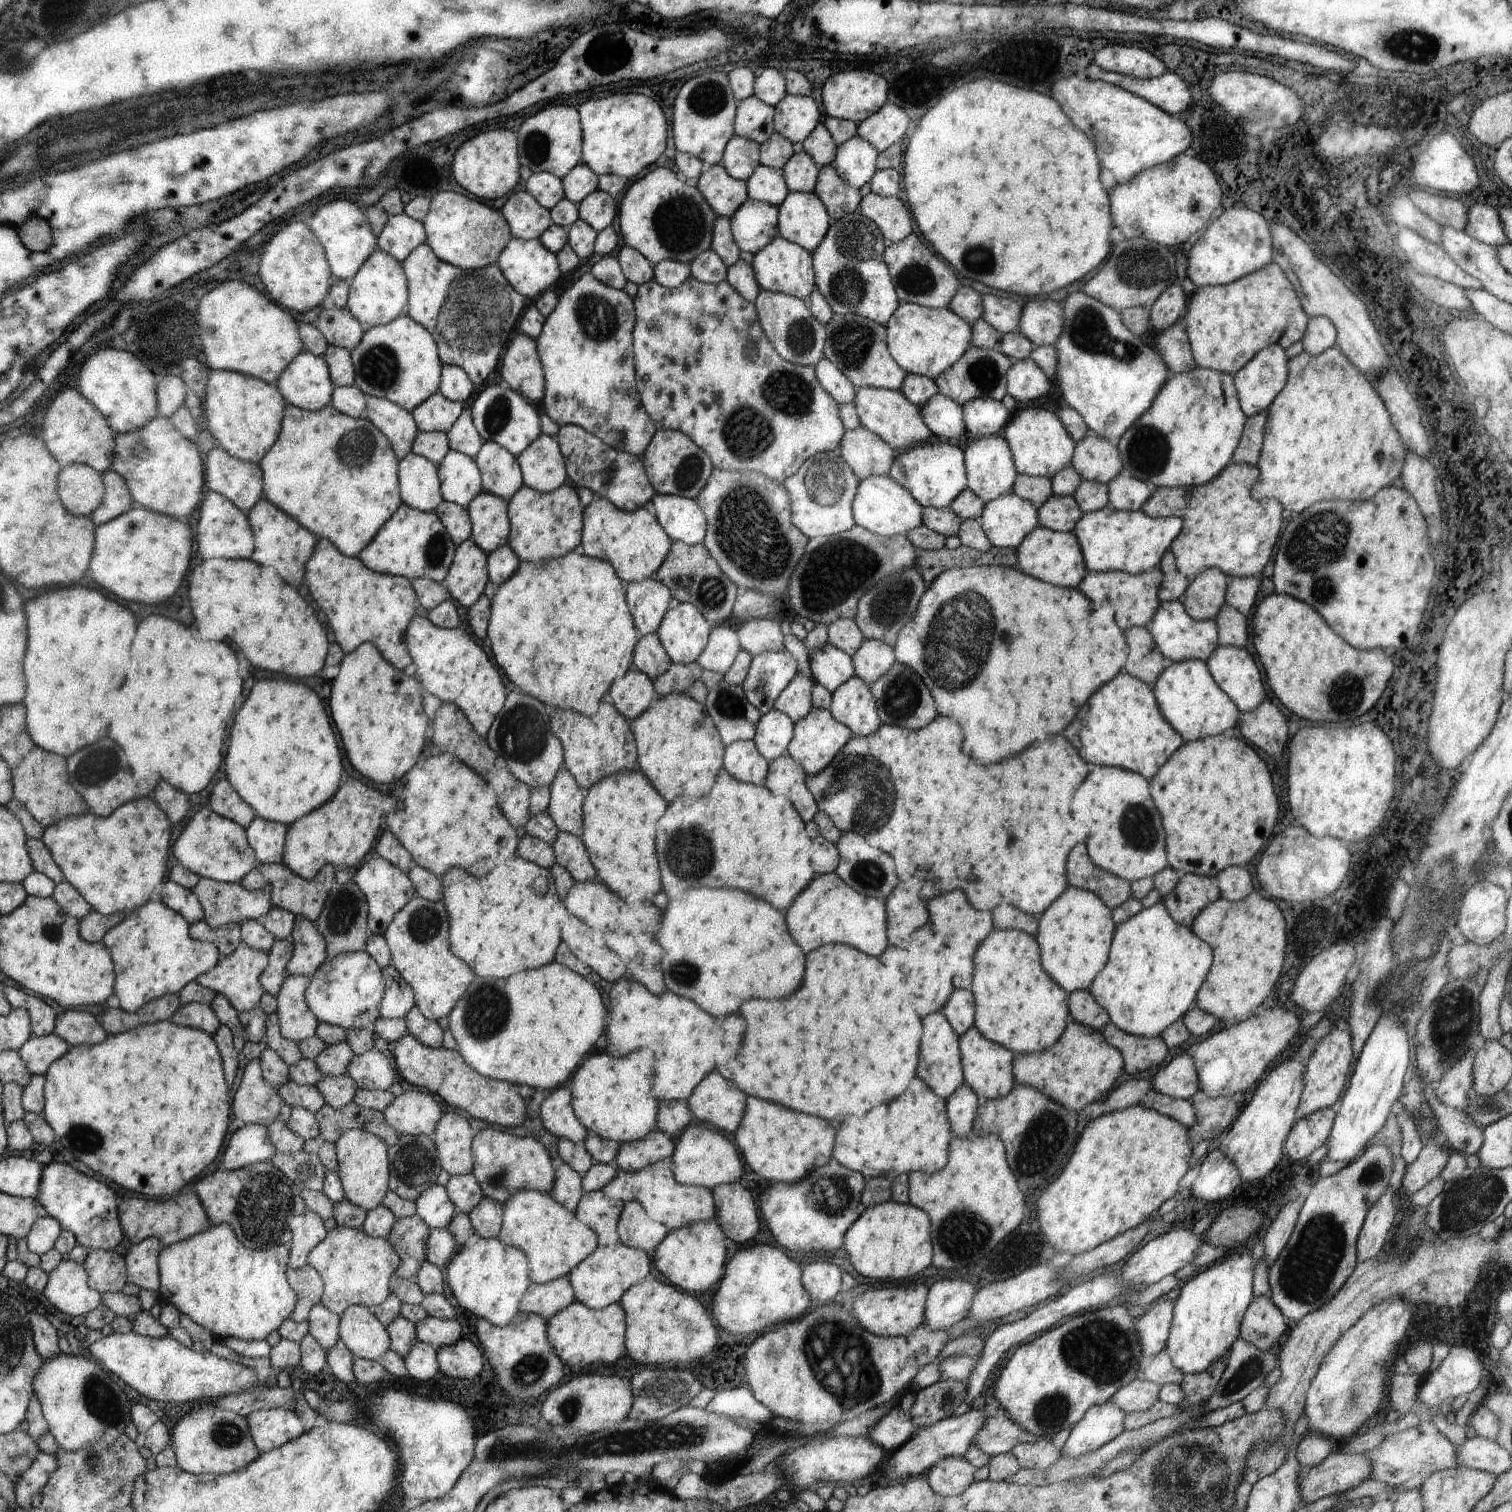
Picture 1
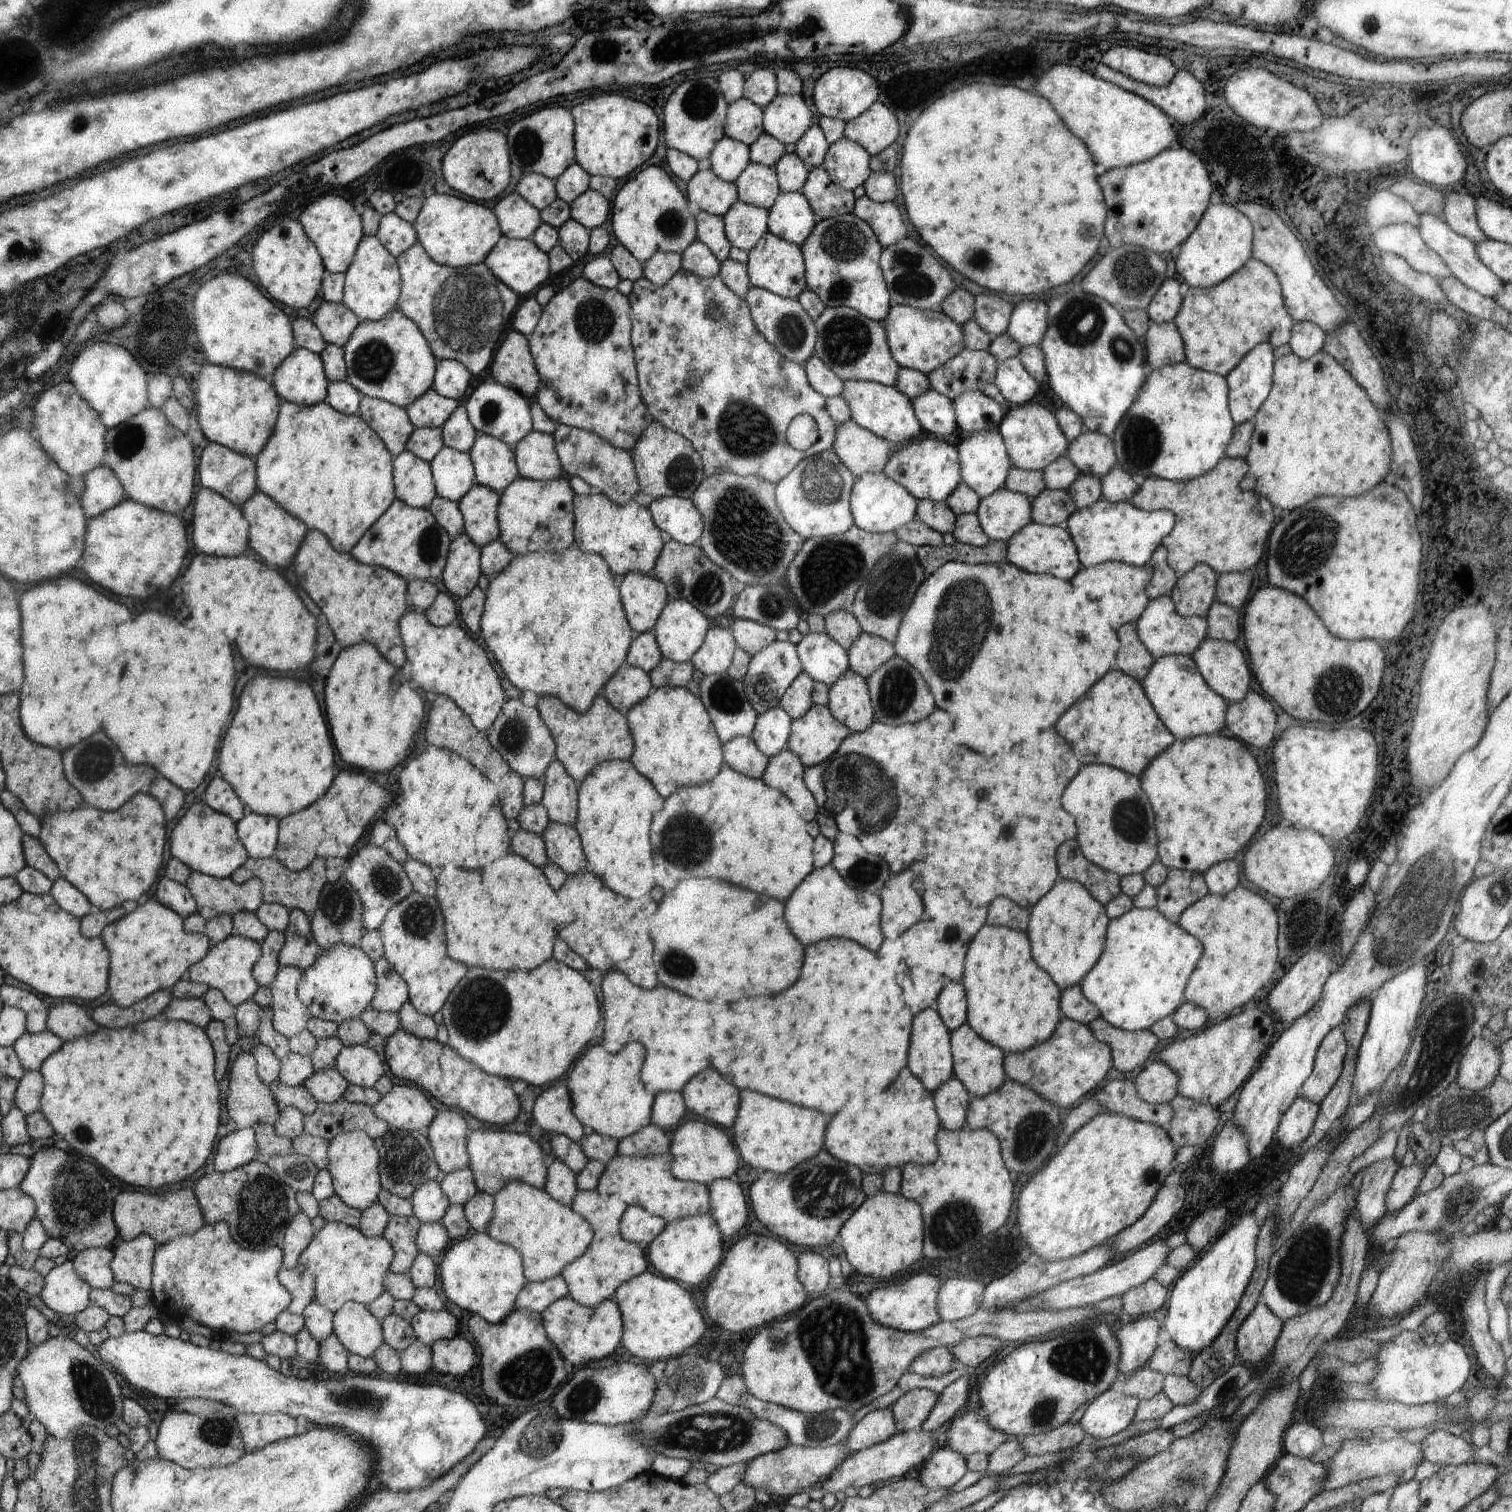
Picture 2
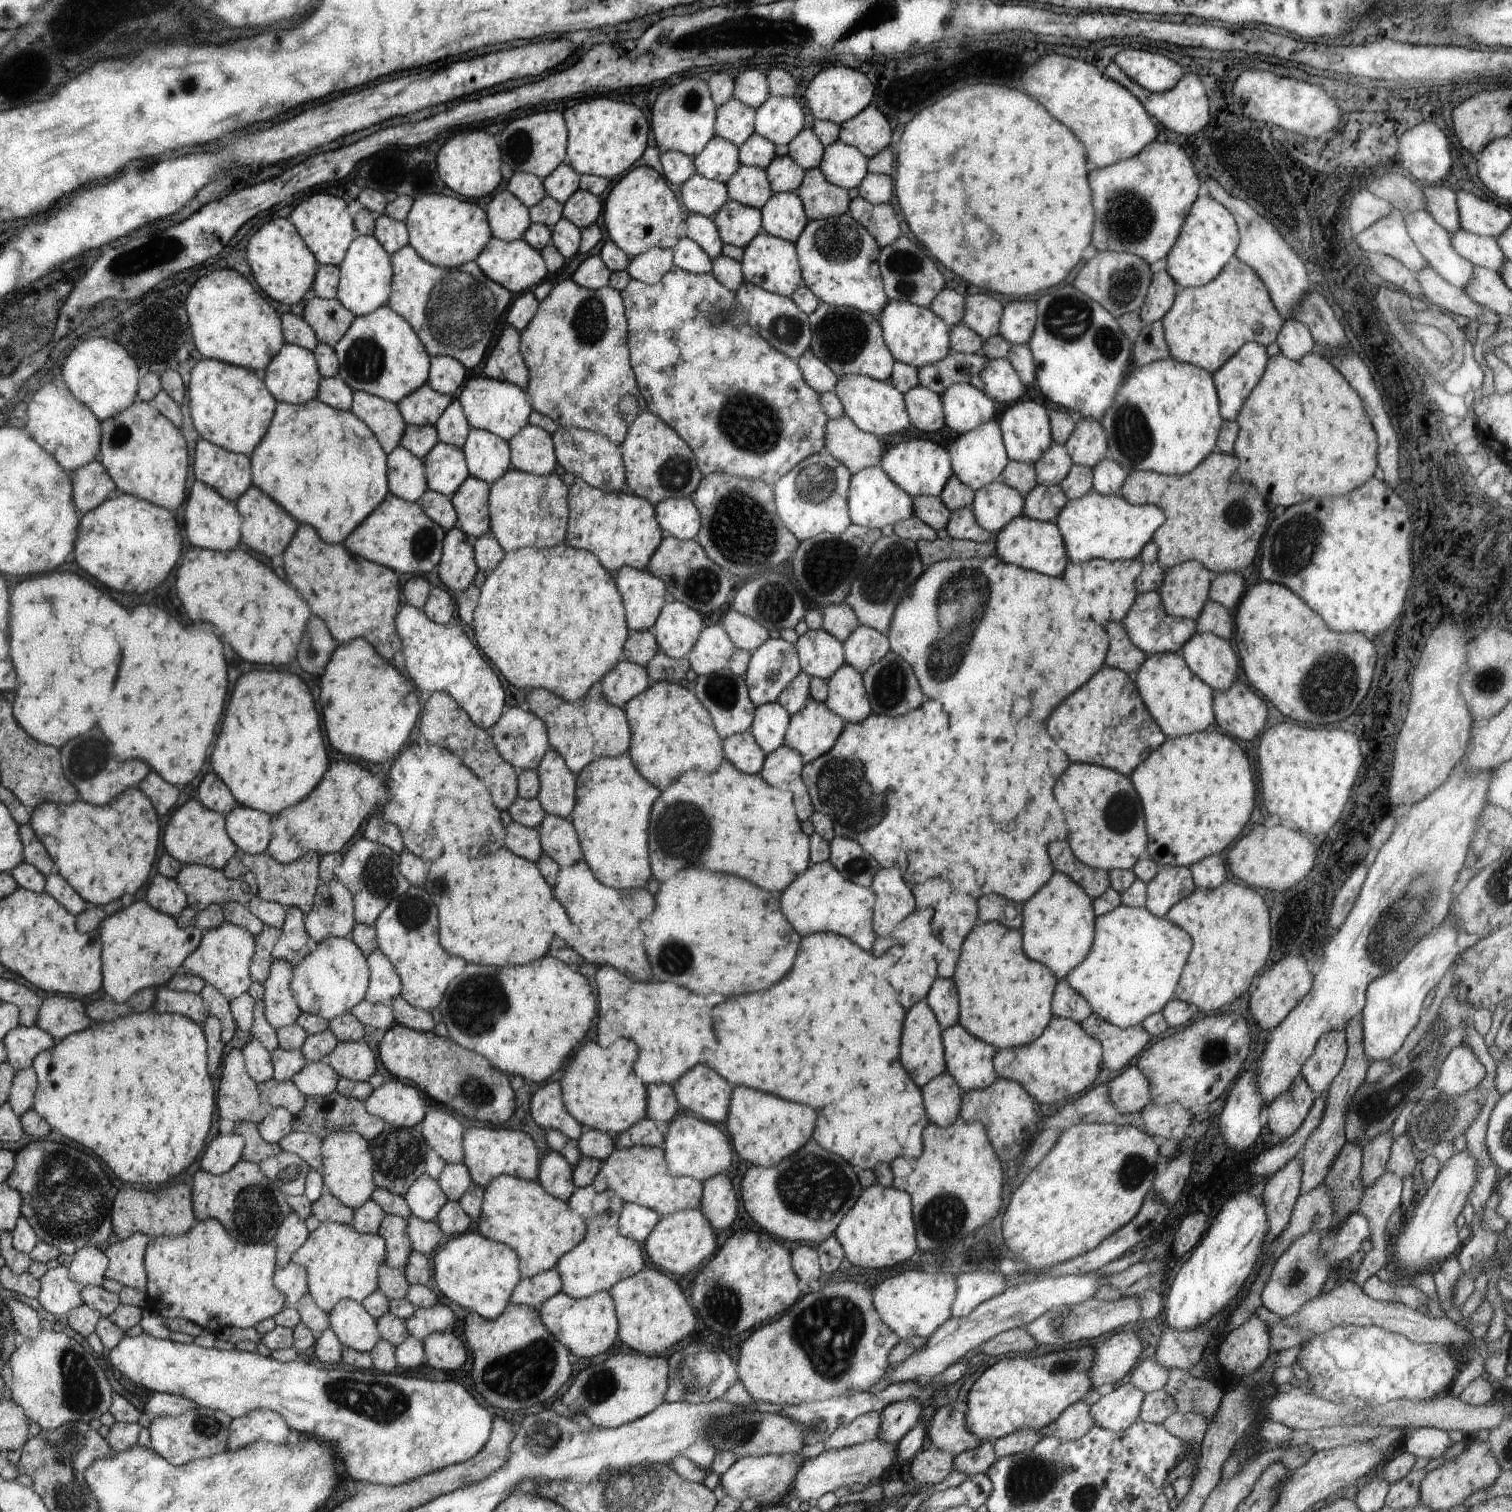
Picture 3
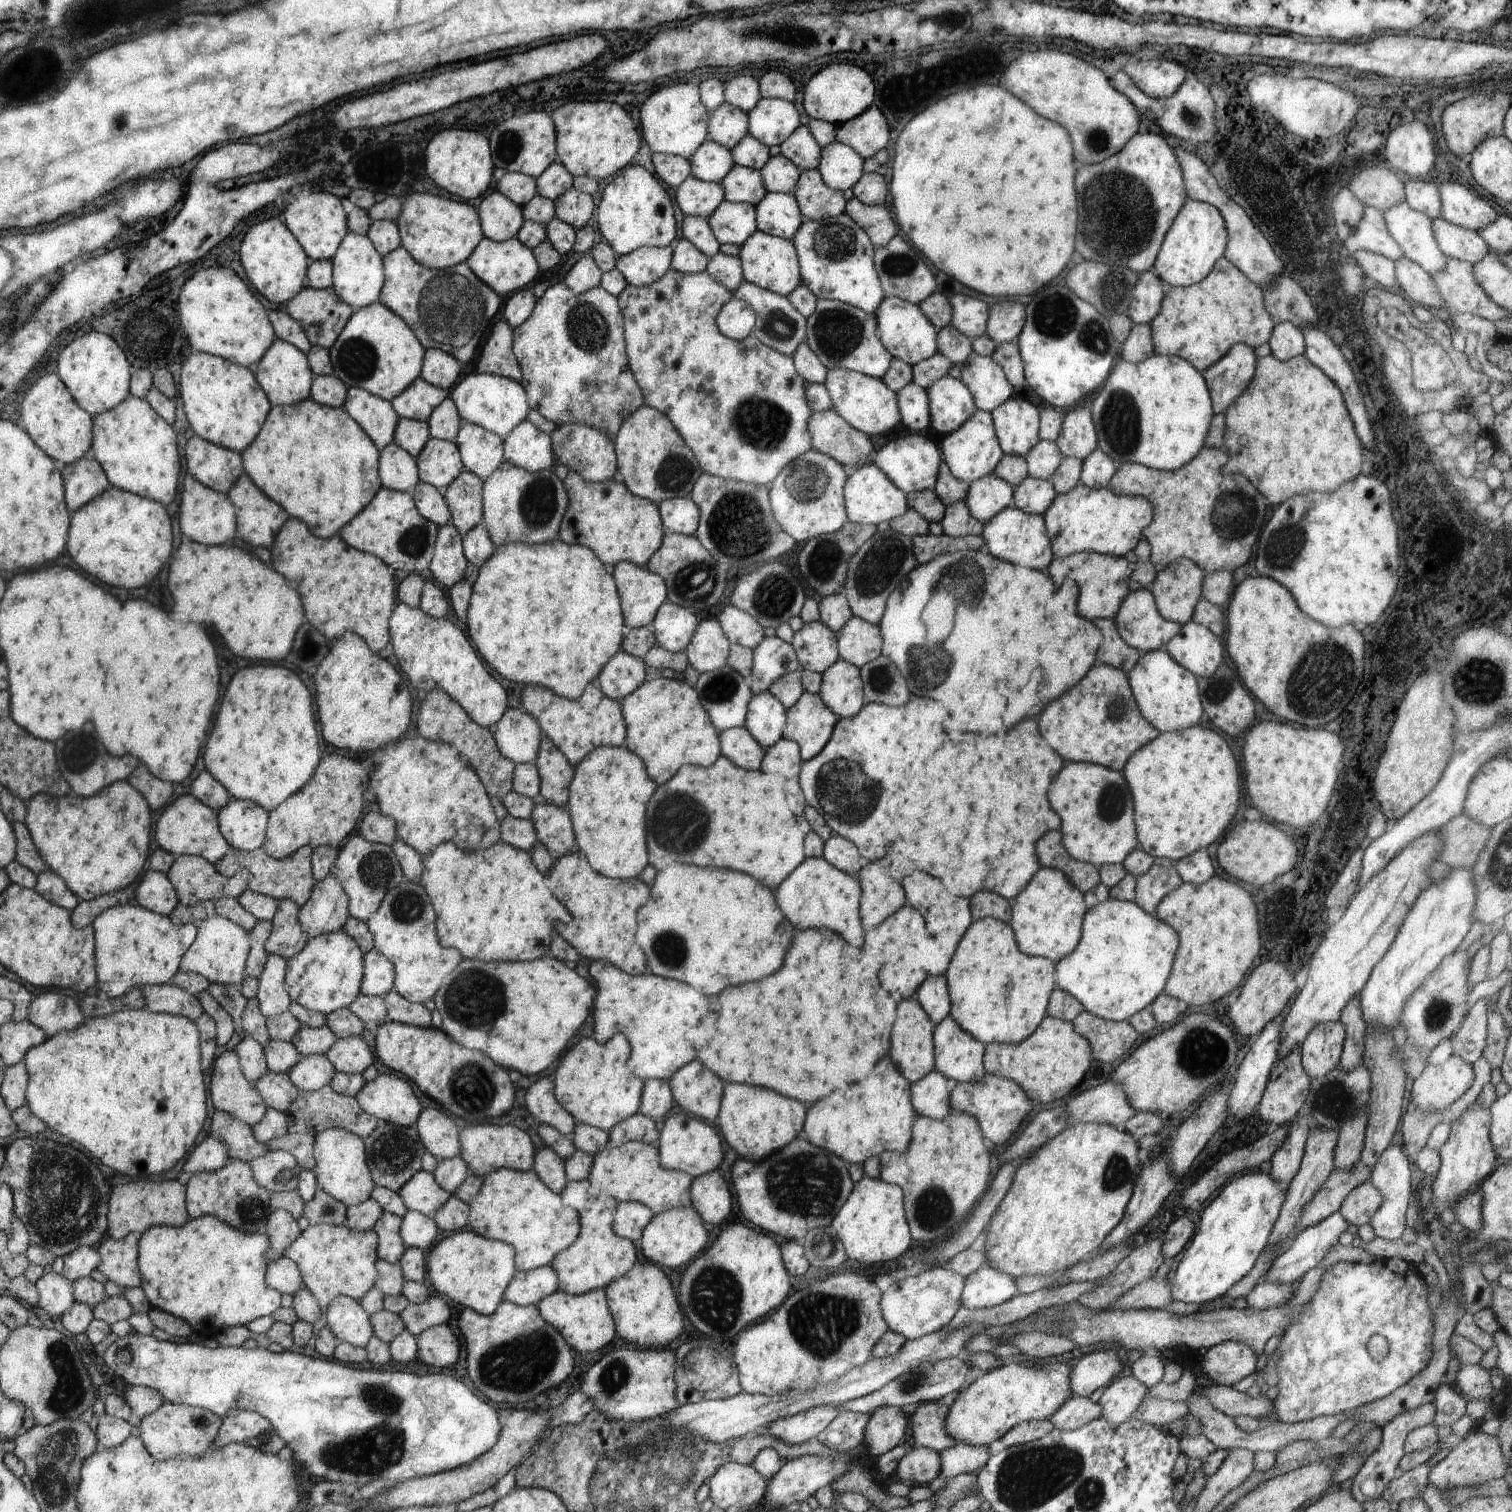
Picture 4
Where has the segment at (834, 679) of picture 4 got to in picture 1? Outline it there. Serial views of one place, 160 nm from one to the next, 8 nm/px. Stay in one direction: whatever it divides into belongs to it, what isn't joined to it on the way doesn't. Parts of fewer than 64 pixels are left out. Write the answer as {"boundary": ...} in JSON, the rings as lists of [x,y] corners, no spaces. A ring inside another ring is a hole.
{"boundary":[[[858,676],[850,677],[832,692],[829,710],[839,723],[845,723],[855,736],[874,734],[883,722],[878,716],[876,699],[869,685]]]}

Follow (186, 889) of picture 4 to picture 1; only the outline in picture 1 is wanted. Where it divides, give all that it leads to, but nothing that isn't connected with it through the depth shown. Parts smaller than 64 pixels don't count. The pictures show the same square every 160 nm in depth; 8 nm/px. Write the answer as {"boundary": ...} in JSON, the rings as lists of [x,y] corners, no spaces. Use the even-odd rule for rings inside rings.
{"boundary":[[[200,877],[191,890],[204,906],[205,917],[203,919],[213,929],[233,923],[241,925],[244,921],[257,920],[257,918],[264,917],[273,908],[272,887],[270,885],[249,891],[240,883],[225,883]]]}

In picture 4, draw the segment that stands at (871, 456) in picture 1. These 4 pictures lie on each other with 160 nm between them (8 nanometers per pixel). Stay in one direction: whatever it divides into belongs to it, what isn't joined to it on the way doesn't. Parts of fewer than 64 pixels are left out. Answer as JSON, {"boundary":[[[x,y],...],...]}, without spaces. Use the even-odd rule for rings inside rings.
{"boundary":[[[834,409],[814,412],[809,428],[813,449],[838,459],[846,470],[860,468],[858,464],[862,464],[874,450],[866,433],[850,426]]]}

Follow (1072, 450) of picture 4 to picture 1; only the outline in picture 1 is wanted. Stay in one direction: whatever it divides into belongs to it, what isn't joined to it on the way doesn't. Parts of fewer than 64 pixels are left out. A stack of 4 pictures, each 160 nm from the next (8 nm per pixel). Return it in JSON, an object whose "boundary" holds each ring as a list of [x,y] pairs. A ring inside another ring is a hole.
{"boundary":[[[1095,434],[1076,443],[1071,465],[1083,480],[1106,484],[1123,471],[1116,444]]]}

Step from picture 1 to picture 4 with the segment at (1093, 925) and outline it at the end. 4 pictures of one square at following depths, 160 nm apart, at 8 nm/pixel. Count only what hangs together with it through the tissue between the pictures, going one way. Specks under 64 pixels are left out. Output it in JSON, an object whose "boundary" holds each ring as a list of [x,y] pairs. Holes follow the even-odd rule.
{"boundary":[[[1042,866],[1012,904],[1012,918],[1008,924],[1023,954],[1046,956],[1056,964],[1078,948],[1084,916],[1089,909],[1084,902],[1084,894],[1060,870]]]}

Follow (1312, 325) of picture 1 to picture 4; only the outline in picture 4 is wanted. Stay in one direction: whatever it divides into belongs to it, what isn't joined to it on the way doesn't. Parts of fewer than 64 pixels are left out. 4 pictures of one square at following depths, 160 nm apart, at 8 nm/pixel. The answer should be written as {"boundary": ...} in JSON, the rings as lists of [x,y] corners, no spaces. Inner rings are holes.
{"boundary":[[[1289,322],[1275,324],[1267,342],[1272,356],[1281,361],[1299,357],[1305,351],[1305,338],[1302,331]]]}

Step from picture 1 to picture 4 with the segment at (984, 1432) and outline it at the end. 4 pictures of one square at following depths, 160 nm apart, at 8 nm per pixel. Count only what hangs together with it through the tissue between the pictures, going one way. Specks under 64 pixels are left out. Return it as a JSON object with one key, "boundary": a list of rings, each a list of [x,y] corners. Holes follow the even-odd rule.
{"boundary":[[[922,1403],[916,1411],[908,1416],[908,1438],[914,1439],[918,1446],[926,1447],[936,1452],[942,1452],[954,1446],[954,1440],[945,1431],[945,1420],[949,1406],[938,1403]]]}

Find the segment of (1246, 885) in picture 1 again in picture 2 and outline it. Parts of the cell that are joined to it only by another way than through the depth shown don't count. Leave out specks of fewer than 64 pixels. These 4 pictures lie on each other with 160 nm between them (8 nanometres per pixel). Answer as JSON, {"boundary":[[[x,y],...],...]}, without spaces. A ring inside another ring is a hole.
{"boundary":[[[1234,859],[1214,864],[1203,872],[1208,893],[1223,895],[1240,885],[1240,864]]]}

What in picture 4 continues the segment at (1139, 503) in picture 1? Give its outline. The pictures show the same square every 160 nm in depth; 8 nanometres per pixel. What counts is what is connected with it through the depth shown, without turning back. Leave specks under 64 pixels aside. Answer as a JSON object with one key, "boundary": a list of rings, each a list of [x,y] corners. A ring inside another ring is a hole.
{"boundary":[[[1094,449],[1082,463],[1080,483],[1091,489],[1108,487],[1114,472],[1118,468],[1103,450]]]}

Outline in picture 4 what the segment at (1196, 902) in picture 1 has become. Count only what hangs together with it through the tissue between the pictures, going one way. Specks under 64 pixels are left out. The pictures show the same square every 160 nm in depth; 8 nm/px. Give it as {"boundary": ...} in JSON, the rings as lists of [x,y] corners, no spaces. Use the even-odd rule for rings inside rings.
{"boundary":[[[1155,858],[1150,870],[1140,878],[1136,878],[1133,902],[1148,914],[1155,914],[1162,898],[1166,898],[1170,892],[1174,892],[1182,884],[1184,882],[1178,870],[1174,868],[1174,861]]]}

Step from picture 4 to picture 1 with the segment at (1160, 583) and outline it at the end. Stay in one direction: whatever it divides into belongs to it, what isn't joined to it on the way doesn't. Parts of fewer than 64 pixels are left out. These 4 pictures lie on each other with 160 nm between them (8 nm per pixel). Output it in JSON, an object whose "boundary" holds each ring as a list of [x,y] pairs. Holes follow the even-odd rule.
{"boundary":[[[1209,568],[1191,579],[1180,598],[1190,618],[1199,621],[1213,619],[1225,604],[1227,584],[1231,578],[1217,568]]]}

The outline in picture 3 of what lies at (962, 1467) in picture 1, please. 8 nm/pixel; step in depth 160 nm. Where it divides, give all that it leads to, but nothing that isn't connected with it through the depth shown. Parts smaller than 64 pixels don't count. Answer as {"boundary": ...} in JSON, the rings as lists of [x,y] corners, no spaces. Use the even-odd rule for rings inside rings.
{"boundary":[[[921,1450],[910,1461],[909,1474],[916,1484],[942,1482],[954,1470],[954,1454],[942,1450]]]}

